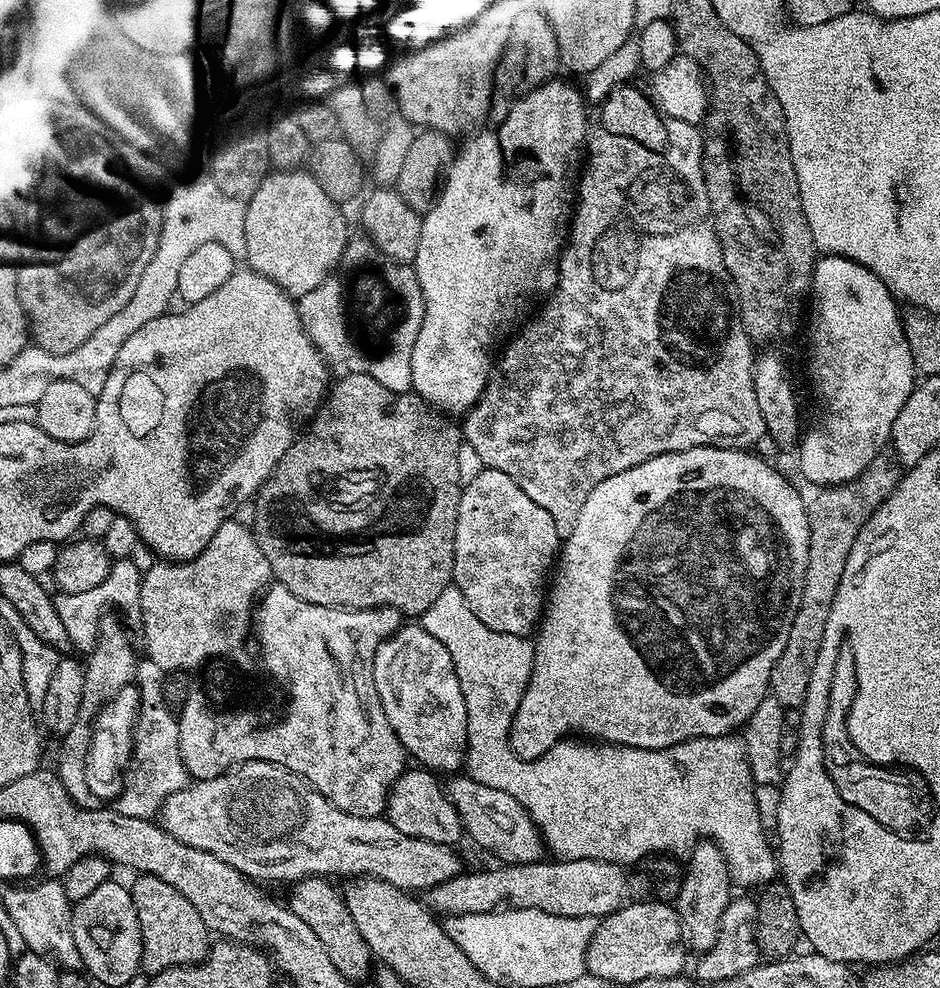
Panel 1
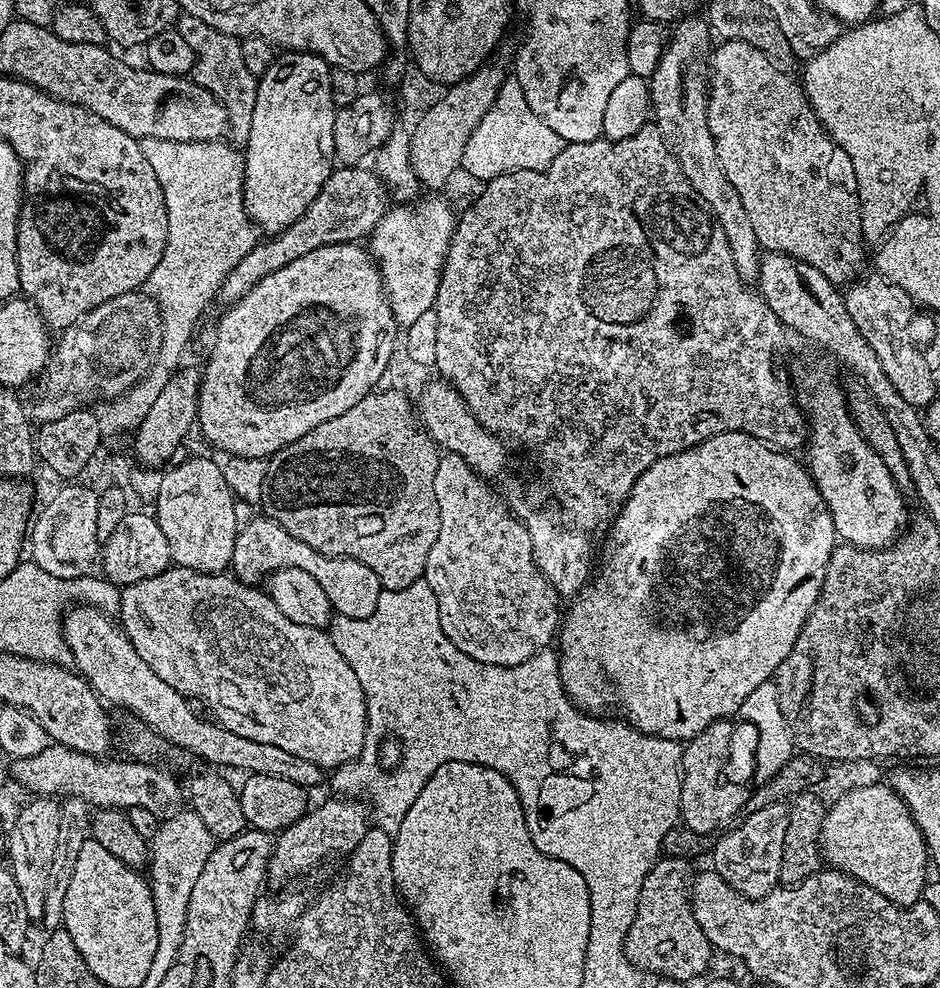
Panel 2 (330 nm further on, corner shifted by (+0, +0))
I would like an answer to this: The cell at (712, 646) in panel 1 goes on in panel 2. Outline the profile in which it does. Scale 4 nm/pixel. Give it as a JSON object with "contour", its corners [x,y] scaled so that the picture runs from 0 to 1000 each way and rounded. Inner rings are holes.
{"contour":[[[769,437],[728,457],[696,468],[696,472],[679,484],[674,496],[660,511],[655,525],[650,527],[651,544],[643,551],[643,568],[639,571],[637,568],[632,582],[618,599],[613,600],[607,608],[609,616],[605,619],[603,616],[594,640],[596,685],[615,717],[627,723],[643,723],[652,713],[667,732],[688,745],[731,751],[751,739],[751,735],[782,726],[796,703],[824,685],[828,674],[832,674],[836,662],[840,662],[866,609],[870,609],[883,561],[891,550],[887,524],[859,473],[847,465],[846,461],[829,456],[793,437]]]}

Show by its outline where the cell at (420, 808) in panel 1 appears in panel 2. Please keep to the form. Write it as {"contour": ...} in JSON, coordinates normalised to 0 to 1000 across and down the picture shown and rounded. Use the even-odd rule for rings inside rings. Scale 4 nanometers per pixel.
{"contour":[[[88,610],[73,614],[67,624],[67,644],[77,660],[77,672],[107,709],[129,713],[136,721],[145,720],[149,724],[146,725],[148,730],[156,733],[171,748],[181,749],[206,761],[222,774],[233,775],[238,779],[252,777],[256,783],[304,787],[305,790],[315,791],[317,796],[329,800],[335,799],[335,794],[344,791],[346,778],[329,768],[317,767],[317,763],[309,763],[297,755],[270,751],[270,747],[257,747],[257,743],[240,739],[229,728],[216,729],[200,714],[203,713],[201,705],[185,698],[185,694],[172,690],[172,686],[168,686],[168,682],[164,682],[164,678],[160,678],[160,674],[151,670],[151,662],[143,658],[131,635],[119,627],[109,616]]]}

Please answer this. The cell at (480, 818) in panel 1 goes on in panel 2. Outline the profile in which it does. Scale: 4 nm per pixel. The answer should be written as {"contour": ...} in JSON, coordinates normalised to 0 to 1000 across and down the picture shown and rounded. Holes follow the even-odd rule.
{"contour":[[[181,573],[164,585],[135,592],[128,600],[126,626],[143,658],[151,662],[151,670],[185,698],[222,713],[224,724],[240,739],[249,739],[257,747],[270,747],[270,751],[297,755],[346,779],[381,769],[388,760],[391,712],[381,682],[346,637],[309,630],[291,613],[284,598],[260,591],[247,581]]]}

